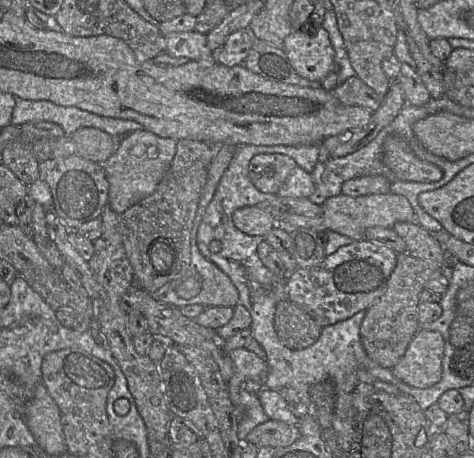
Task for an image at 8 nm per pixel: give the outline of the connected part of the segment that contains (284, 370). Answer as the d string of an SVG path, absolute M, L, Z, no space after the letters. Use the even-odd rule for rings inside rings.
M319 144L238 146L199 226L198 248L205 258L231 279L239 292L239 304L243 305L251 315L252 336L262 346L267 356L268 372L264 377L266 388L279 391L284 387L293 387L296 390L308 389L309 393L309 387L314 383L331 379L338 386L351 372L366 369L379 380L392 384L403 392L404 384L394 375L393 369L381 367L372 361L363 348L360 326L366 310L359 311L336 324L321 326L304 309L288 300L287 276L274 275L262 263L257 249L259 244L265 241L265 237L247 235L233 223L232 215L239 208L255 206L261 202L269 202L271 205L281 203L281 198L276 194L259 191L250 180L249 163L255 155L262 153L287 155L293 158L299 167L312 173L318 162L319 147ZM212 241L222 243L220 252L215 254L210 251Z

